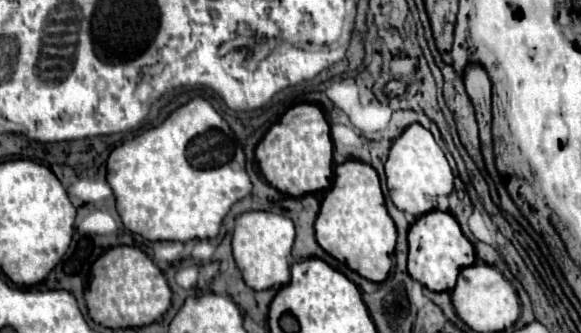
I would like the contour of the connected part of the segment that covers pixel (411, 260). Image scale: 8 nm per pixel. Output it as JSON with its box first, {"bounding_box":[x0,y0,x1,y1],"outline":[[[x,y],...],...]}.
{"bounding_box":[408,211,474,291],"outline":[[[428,211],[408,229],[408,273],[430,291],[452,291],[460,269],[474,263],[474,247],[464,237],[458,221],[444,211]]]}

